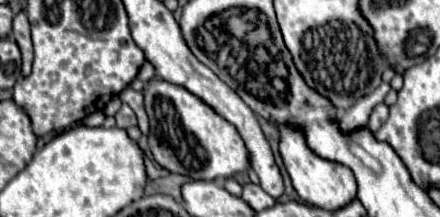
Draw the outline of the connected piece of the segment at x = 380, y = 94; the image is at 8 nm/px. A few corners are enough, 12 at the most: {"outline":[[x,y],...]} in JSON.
{"outline":[[382,82],[368,98],[338,114],[344,134],[366,128],[372,108],[384,100],[390,84]]}

